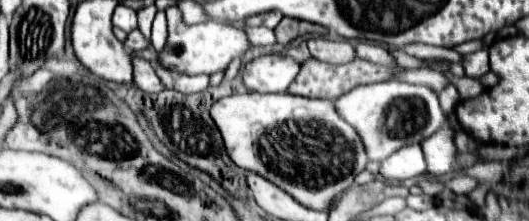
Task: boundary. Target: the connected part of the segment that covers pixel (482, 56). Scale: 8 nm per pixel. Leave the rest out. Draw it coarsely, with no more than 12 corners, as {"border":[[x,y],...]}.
{"border":[[487,49],[465,55],[467,77],[489,71]]}

